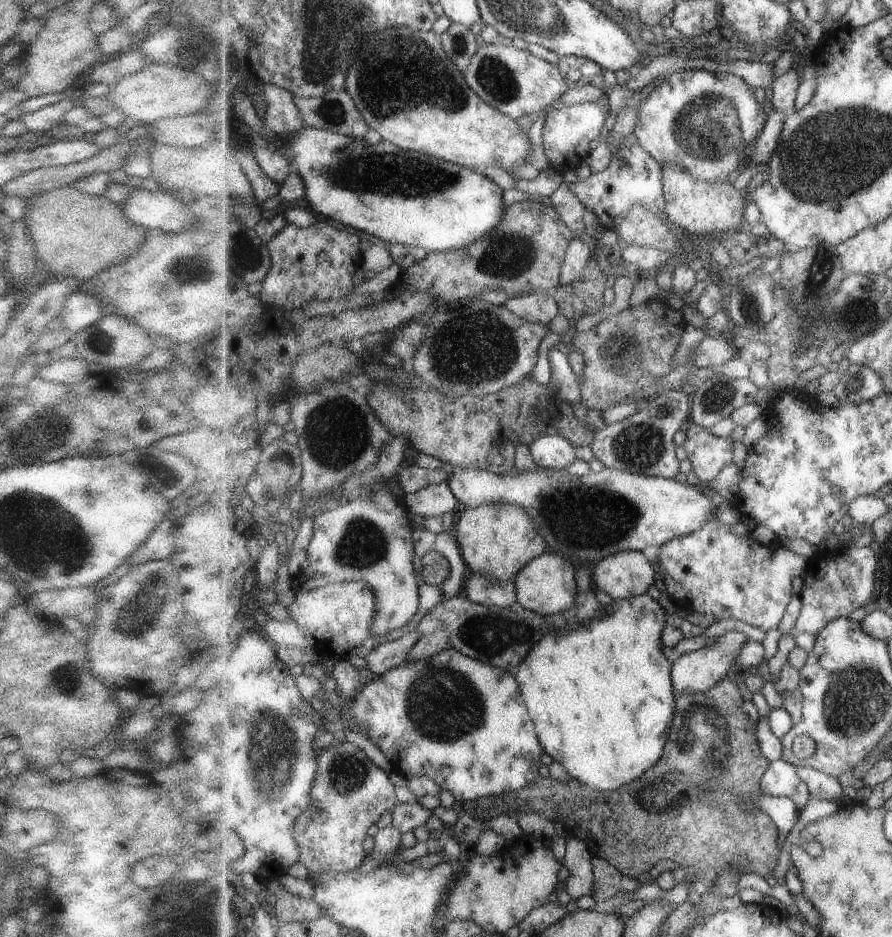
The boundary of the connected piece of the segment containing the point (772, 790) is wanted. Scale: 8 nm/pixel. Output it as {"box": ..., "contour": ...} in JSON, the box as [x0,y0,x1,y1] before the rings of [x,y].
{"box":[759,758,810,812],"contour":[[[782,758],[770,763],[762,776],[759,790],[765,795],[792,798],[799,812],[809,802],[810,788],[799,776],[798,768]]]}

